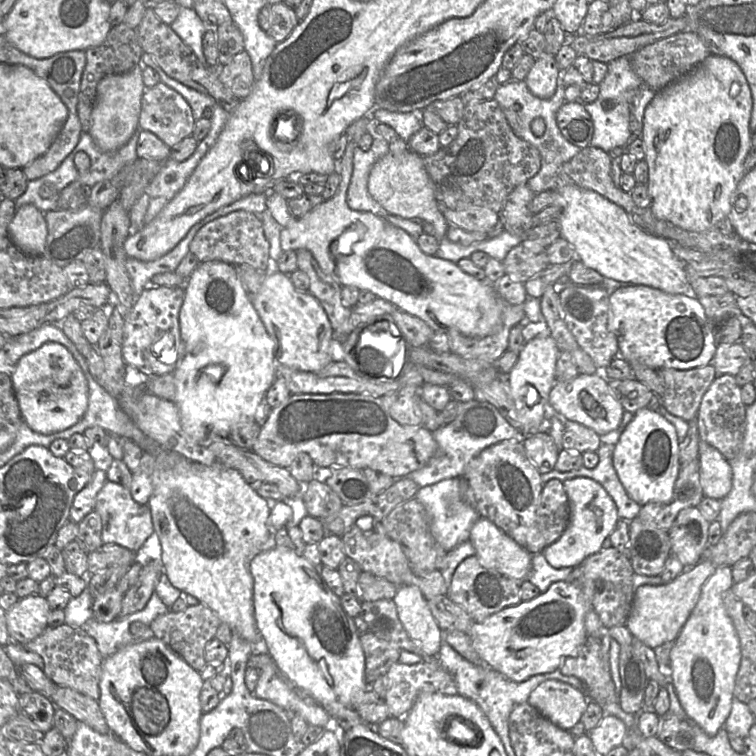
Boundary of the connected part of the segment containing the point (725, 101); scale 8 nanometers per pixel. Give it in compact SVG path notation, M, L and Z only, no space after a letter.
M710 54L693 71L682 78L670 83L656 93L645 109L641 139L643 141L645 157L648 164L648 181L646 183L650 198L650 210L652 214L661 220L666 220L674 225L689 231L704 231L711 228L719 220L728 216L730 211L731 197L738 183L745 175L744 161L751 144L749 121L752 110L752 95L746 77L739 65L726 56Z

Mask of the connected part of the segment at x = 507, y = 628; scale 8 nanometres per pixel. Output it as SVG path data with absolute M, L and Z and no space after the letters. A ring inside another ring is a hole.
M565 580L558 581L529 601L521 601L488 616L482 622L474 622L468 636L475 651L490 668L510 680L522 682L532 676L558 670L565 659L580 648L588 636L584 618L591 608L583 588L573 586Z

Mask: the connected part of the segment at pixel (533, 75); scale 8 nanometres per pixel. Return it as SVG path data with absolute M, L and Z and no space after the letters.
M545 52L535 60L528 72L525 83L532 94L538 98L552 97L562 77L553 55Z

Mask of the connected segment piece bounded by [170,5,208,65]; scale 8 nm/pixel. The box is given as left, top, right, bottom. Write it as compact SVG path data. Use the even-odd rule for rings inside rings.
M180 5L179 14L170 27L191 48L197 59L208 65L202 47L203 36L208 29L195 10Z

